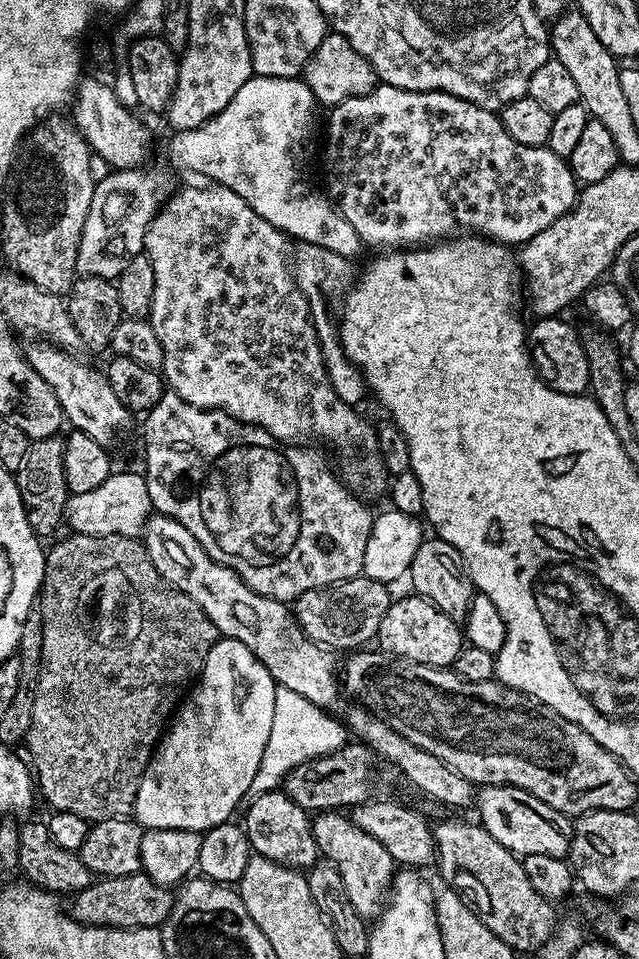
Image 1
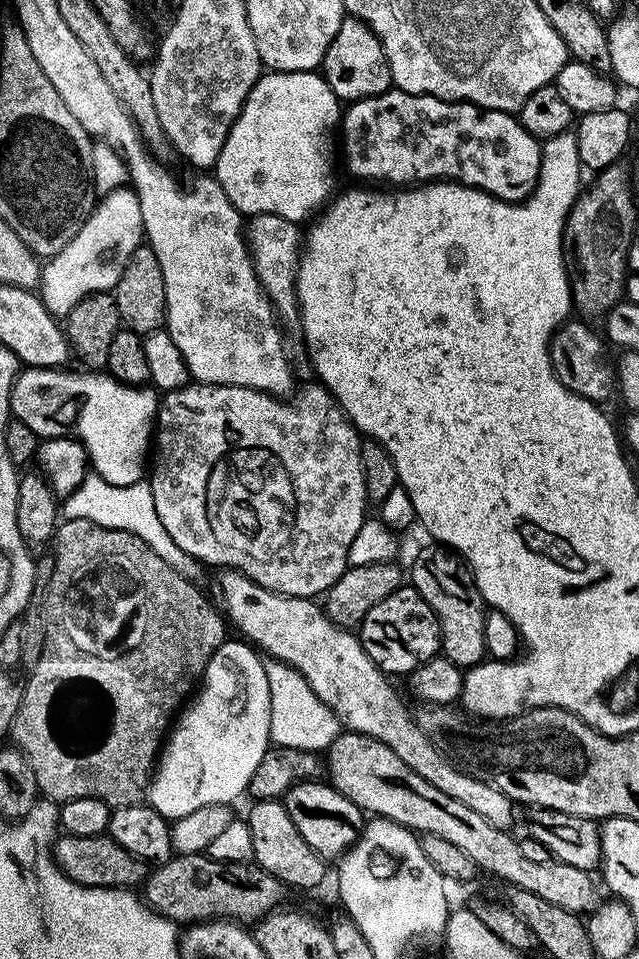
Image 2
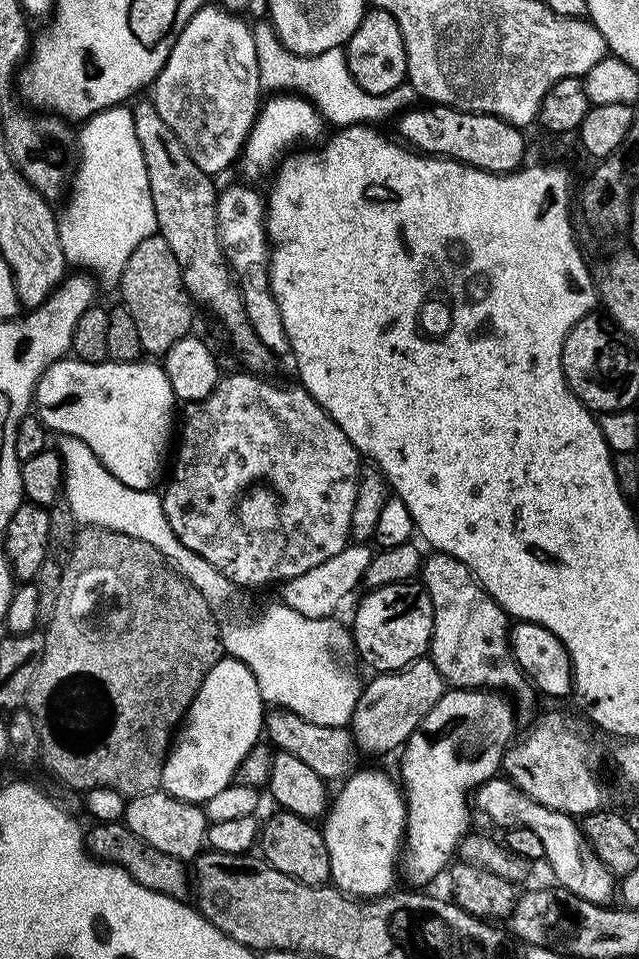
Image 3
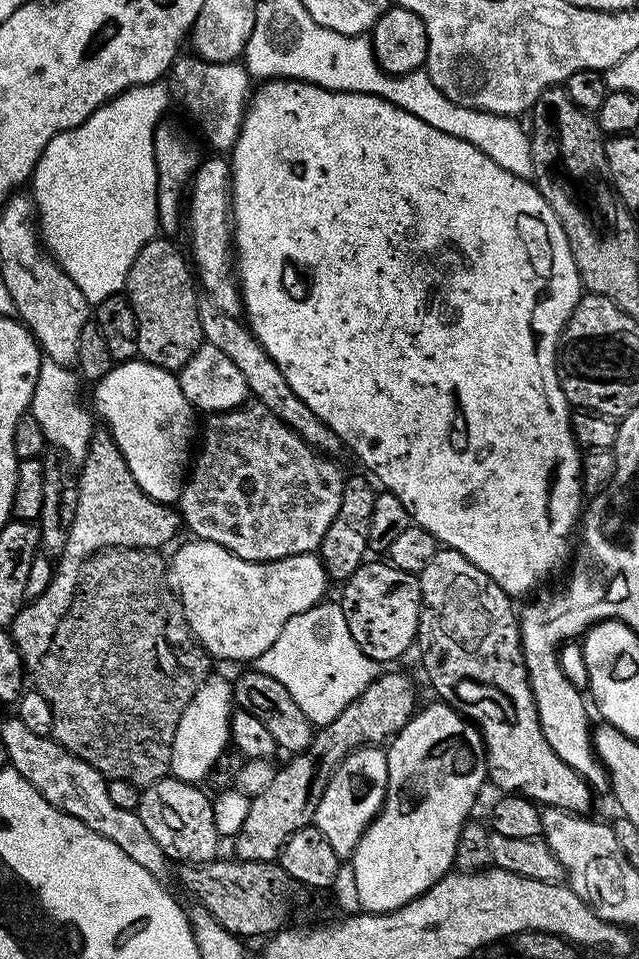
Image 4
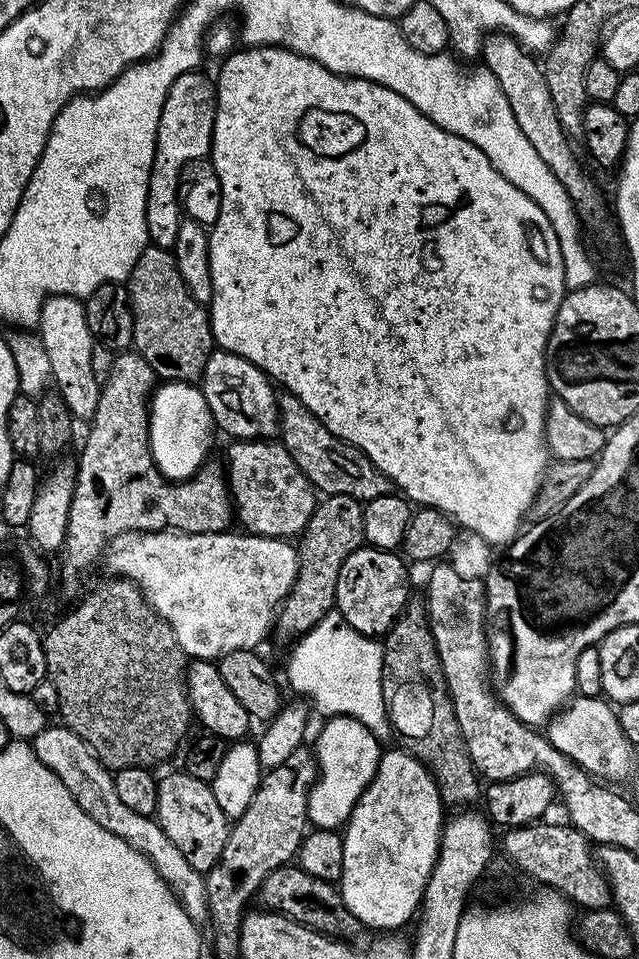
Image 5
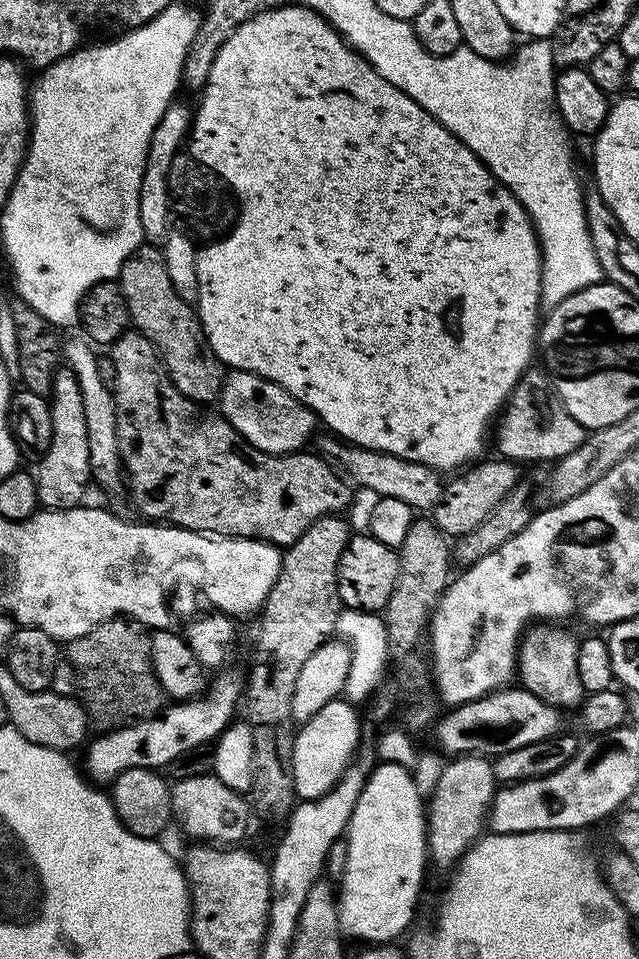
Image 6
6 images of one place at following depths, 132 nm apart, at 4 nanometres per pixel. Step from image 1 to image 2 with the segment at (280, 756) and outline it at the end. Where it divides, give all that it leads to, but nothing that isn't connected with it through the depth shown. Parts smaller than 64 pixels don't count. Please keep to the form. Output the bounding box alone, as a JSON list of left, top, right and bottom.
[264,659,342,753]

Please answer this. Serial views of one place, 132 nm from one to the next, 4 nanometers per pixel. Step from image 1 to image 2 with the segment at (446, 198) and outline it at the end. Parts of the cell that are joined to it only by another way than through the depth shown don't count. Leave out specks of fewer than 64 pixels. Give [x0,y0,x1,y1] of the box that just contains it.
[342,90,541,202]

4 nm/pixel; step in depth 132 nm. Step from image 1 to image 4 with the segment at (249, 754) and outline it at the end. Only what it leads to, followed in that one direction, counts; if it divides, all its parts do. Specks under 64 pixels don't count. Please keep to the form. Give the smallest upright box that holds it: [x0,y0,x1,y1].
[171,675,234,782]

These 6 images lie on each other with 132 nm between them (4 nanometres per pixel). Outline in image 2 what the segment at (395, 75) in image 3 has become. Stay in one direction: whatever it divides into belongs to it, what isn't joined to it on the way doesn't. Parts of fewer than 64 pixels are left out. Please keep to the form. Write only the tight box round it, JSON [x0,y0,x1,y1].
[322,15,393,102]

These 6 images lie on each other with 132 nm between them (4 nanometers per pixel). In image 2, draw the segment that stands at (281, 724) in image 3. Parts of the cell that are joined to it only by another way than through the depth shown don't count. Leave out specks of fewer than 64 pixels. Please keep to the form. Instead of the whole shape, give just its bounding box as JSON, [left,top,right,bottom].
[326,730,602,914]

